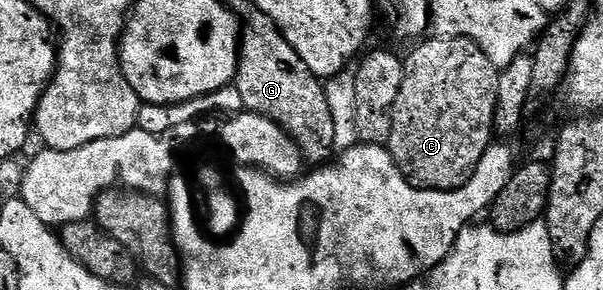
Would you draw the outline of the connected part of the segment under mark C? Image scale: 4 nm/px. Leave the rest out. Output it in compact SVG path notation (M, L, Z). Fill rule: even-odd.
M442 35L432 38L426 38L424 41L418 42L414 46L418 47L409 56L404 56L403 66L405 76L403 77L403 85L399 85L399 97L395 97L387 150L391 153L395 165L401 170L405 180L412 187L420 187L422 191L458 191L473 176L475 169L479 165L479 161L485 155L485 150L494 142L493 110L495 109L495 85L497 84L499 71L498 68L492 67L489 60L477 48L477 44L471 42L470 39L463 39L459 35Z

